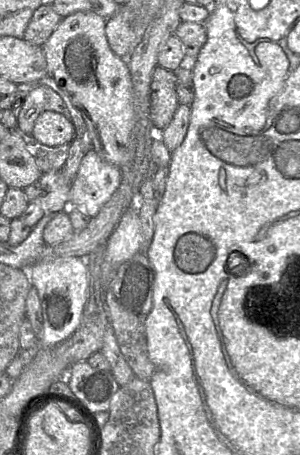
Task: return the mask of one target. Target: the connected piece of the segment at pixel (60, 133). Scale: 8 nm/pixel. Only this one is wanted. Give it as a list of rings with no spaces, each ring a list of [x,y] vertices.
[[[44,111],[37,117],[32,130],[33,137],[46,146],[71,144],[75,138],[72,121],[55,111]]]

